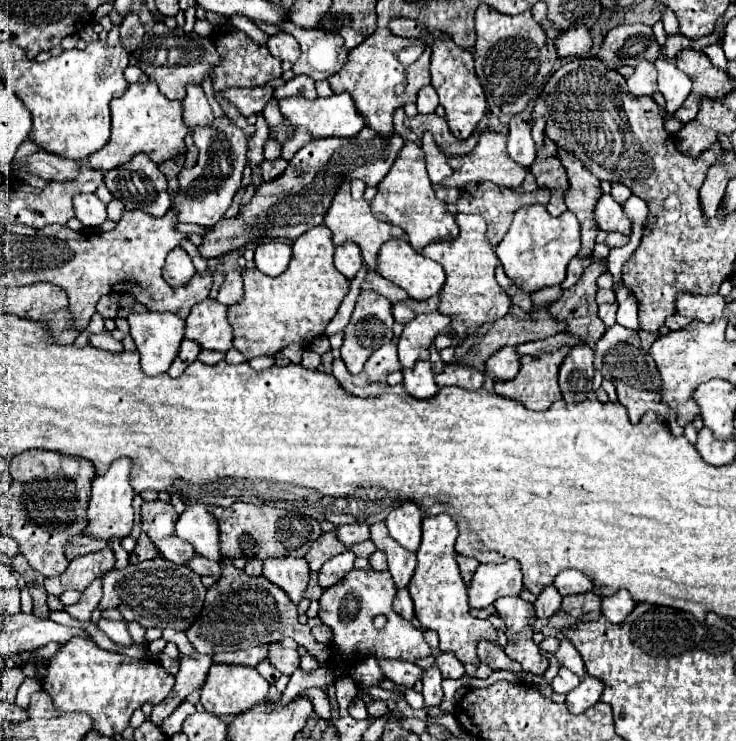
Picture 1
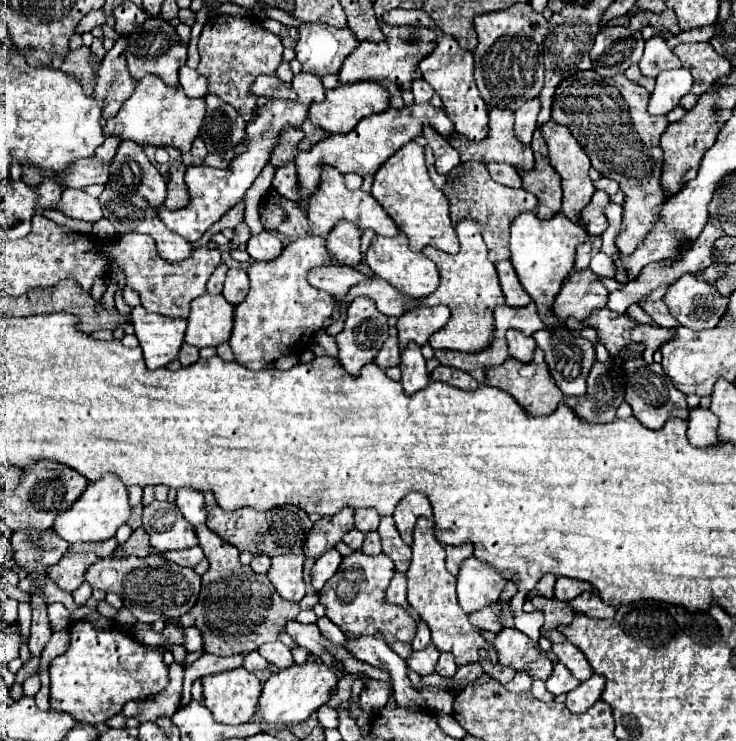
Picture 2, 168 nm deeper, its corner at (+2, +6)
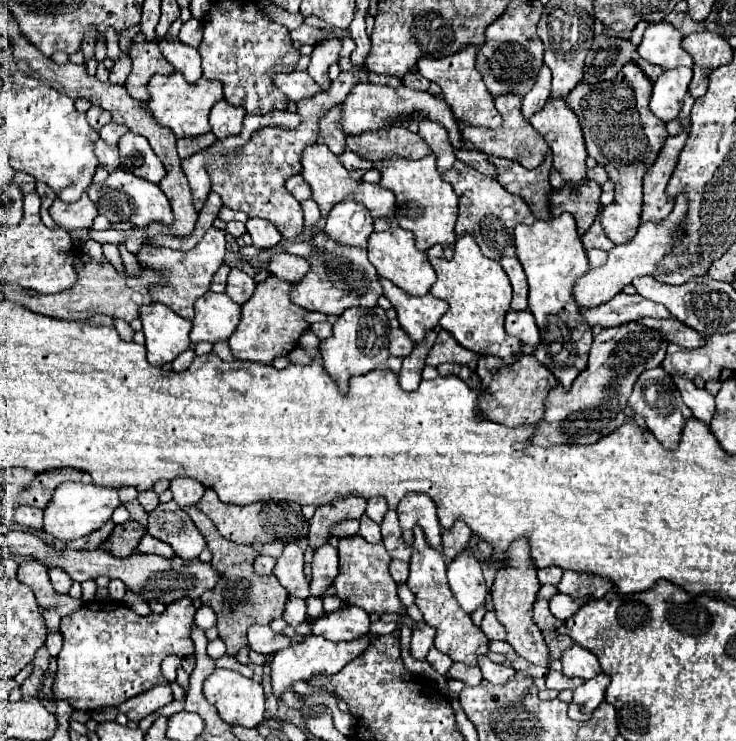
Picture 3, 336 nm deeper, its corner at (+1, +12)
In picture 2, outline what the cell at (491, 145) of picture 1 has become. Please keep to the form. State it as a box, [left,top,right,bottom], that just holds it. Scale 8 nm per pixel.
[449,108,533,170]

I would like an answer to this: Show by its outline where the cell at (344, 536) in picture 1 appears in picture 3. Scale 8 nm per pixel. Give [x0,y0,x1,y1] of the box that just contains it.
[366,496,388,524]

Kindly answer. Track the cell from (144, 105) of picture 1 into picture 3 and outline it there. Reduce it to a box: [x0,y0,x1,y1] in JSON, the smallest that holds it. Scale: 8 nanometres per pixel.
[146,72,224,138]

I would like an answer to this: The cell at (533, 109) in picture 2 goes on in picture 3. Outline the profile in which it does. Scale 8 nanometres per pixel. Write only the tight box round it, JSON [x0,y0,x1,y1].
[522,64,550,120]

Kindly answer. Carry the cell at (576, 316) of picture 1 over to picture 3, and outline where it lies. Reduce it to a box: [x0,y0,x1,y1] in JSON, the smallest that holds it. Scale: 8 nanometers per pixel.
[638,316,704,348]

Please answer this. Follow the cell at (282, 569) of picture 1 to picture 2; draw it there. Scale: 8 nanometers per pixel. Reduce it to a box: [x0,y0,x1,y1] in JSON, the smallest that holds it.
[267,554,305,602]

